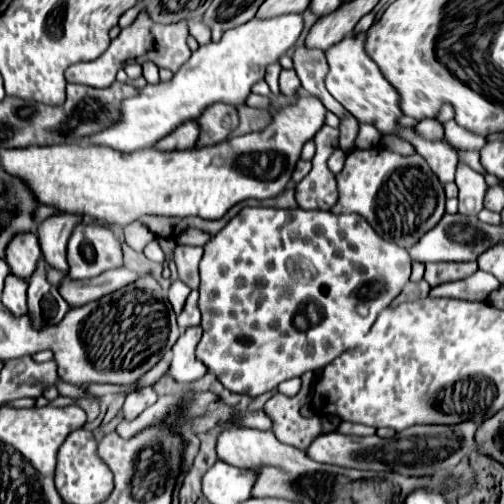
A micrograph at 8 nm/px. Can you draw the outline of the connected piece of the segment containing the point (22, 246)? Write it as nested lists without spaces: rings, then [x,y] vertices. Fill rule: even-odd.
[[[25,232],[23,236],[15,236],[11,244],[7,244],[5,262],[9,264],[11,272],[19,278],[29,280],[35,272],[37,260],[41,258],[41,248],[35,232]]]

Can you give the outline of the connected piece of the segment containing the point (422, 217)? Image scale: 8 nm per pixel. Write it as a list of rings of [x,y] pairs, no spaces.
[[[383,146],[369,150],[351,150],[343,170],[335,176],[339,200],[331,208],[335,214],[361,214],[371,228],[385,240],[409,250],[419,238],[429,232],[445,214],[445,192],[437,176],[431,172],[423,156],[401,156]]]

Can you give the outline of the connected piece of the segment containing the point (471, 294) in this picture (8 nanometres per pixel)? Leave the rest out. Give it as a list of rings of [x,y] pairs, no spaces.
[[[477,270],[473,276],[467,280],[457,280],[457,282],[447,282],[429,292],[431,298],[457,298],[457,300],[469,300],[469,302],[483,302],[487,296],[499,288],[501,284],[497,282],[495,276]]]

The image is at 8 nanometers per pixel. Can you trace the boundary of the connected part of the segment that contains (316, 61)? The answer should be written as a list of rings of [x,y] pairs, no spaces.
[[[297,46],[295,54],[293,54],[293,64],[295,64],[295,72],[301,80],[301,86],[309,94],[321,98],[321,102],[325,104],[327,110],[345,116],[345,108],[341,108],[341,104],[337,104],[335,98],[325,88],[325,76],[327,76],[325,52],[317,52],[315,48]]]

